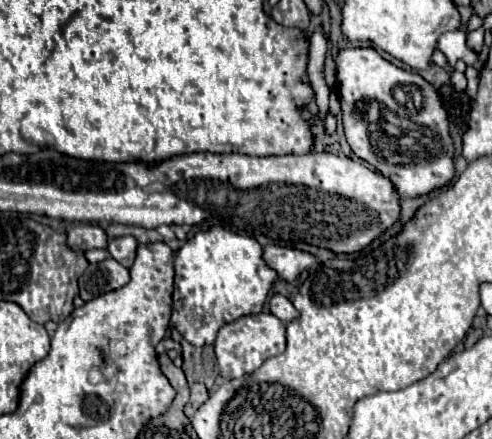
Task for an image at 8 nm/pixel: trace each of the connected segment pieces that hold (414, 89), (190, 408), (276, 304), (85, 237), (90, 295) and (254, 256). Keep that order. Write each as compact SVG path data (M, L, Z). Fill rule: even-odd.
M375 48L341 50L337 56L337 80L349 146L361 160L369 162L371 166L375 166L375 170L387 176L397 186L401 198L425 196L437 188L451 184L455 176L455 146L449 134L449 118L443 108L443 100L433 84L429 84L415 72L397 68L395 64L385 60ZM371 100L385 104L399 118L415 124L417 128L407 128L409 132L403 132L403 136L399 138L389 138L381 132L381 140L373 140L363 118L367 112L365 104Z
M193 384L191 386L191 398L189 398L189 402L187 402L187 406L185 406L185 414L189 416L189 418L193 418L193 414L207 402L207 398L209 398L209 394L207 394L207 388L205 388L205 384Z
M275 294L271 300L269 300L269 308L271 308L271 314L275 314L281 322L291 322L291 320L295 320L297 316L299 316L299 312L297 312L297 308L285 298L285 296L281 296L281 294Z
M77 224L67 228L67 246L75 250L91 250L91 248L107 248L107 236L101 226L93 224Z
M107 258L99 264L91 264L79 278L79 296L89 302L101 294L117 290L129 282L129 270L117 260Z
M213 226L207 232L197 232L177 252L175 260L175 290L171 326L193 346L213 346L217 332L223 324L235 322L247 314L259 314L277 274L265 266L263 248L257 240L241 234L233 234L221 226Z

